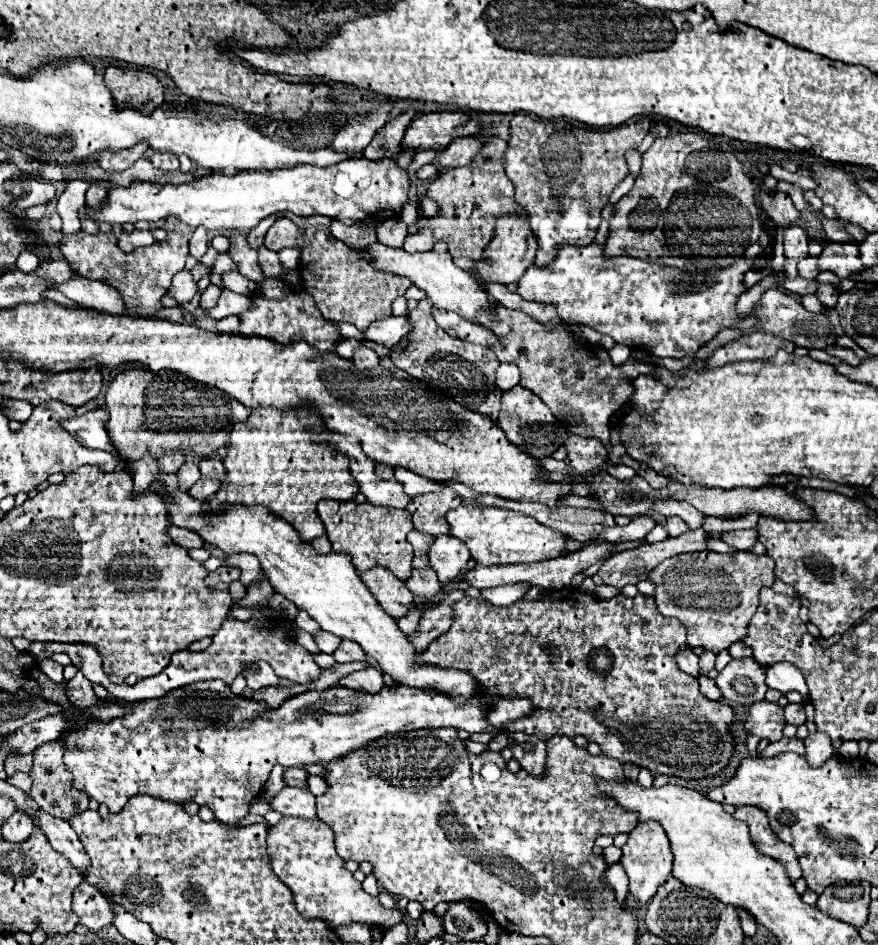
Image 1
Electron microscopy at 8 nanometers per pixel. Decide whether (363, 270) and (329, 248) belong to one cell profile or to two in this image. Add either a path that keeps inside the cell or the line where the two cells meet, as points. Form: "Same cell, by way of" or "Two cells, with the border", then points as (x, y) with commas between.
Same cell, by way of (346, 263)

